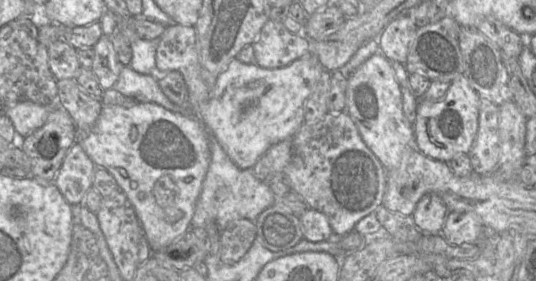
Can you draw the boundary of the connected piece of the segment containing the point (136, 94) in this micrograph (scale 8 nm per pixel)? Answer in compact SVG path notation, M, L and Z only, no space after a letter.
M123 66L113 88L137 102L151 102L173 113L199 119L192 108L181 108L164 95L158 85L157 76L140 74L129 66Z

